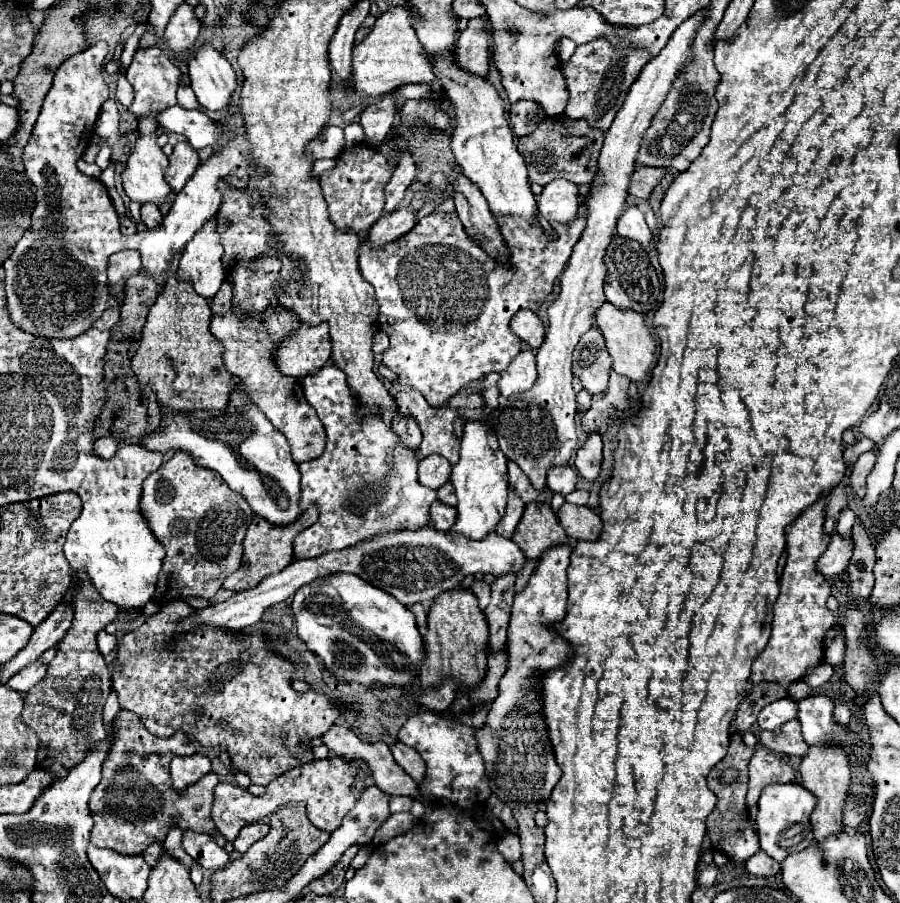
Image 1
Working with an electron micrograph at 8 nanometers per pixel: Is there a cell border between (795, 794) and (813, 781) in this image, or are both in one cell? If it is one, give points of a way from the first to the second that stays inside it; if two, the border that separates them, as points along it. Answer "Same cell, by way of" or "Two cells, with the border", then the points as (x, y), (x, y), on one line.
Two cells, with the border (801, 783), (816, 797), (816, 806), (810, 817), (815, 840)

